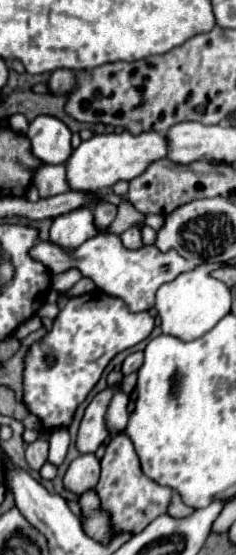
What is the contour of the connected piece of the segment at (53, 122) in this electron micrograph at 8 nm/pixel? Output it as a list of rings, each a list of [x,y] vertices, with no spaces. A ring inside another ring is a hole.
[[[39,115],[29,123],[27,137],[31,141],[31,151],[43,163],[65,163],[73,151],[69,127],[51,115]]]

